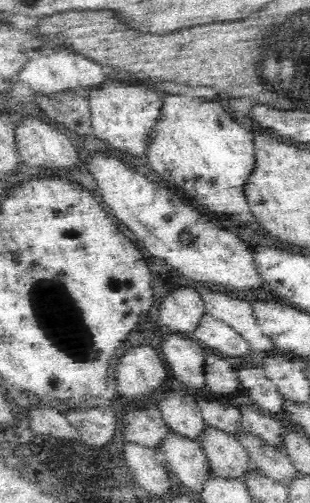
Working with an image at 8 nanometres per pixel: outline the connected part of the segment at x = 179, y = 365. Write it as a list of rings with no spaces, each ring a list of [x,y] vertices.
[[[172,336],[159,344],[159,352],[165,356],[171,373],[182,382],[186,392],[209,396],[205,358],[211,354],[210,350],[204,349],[196,340]]]

